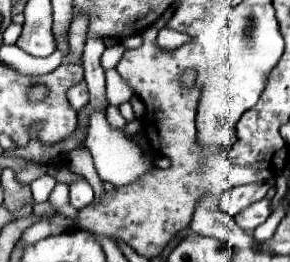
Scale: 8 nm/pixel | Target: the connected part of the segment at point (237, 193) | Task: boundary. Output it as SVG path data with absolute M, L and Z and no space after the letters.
M271 182L245 184L245 186L229 188L225 194L221 194L221 202L219 202L221 210L225 210L229 216L237 216L241 210L245 210L251 204L265 198L269 188L271 188Z

